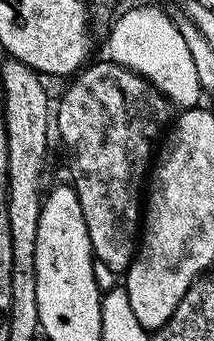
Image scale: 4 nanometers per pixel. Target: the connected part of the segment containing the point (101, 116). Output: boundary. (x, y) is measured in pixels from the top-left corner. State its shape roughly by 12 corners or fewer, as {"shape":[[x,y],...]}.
{"shape":[[110,58],[55,109],[92,255],[124,274],[170,102]]}

